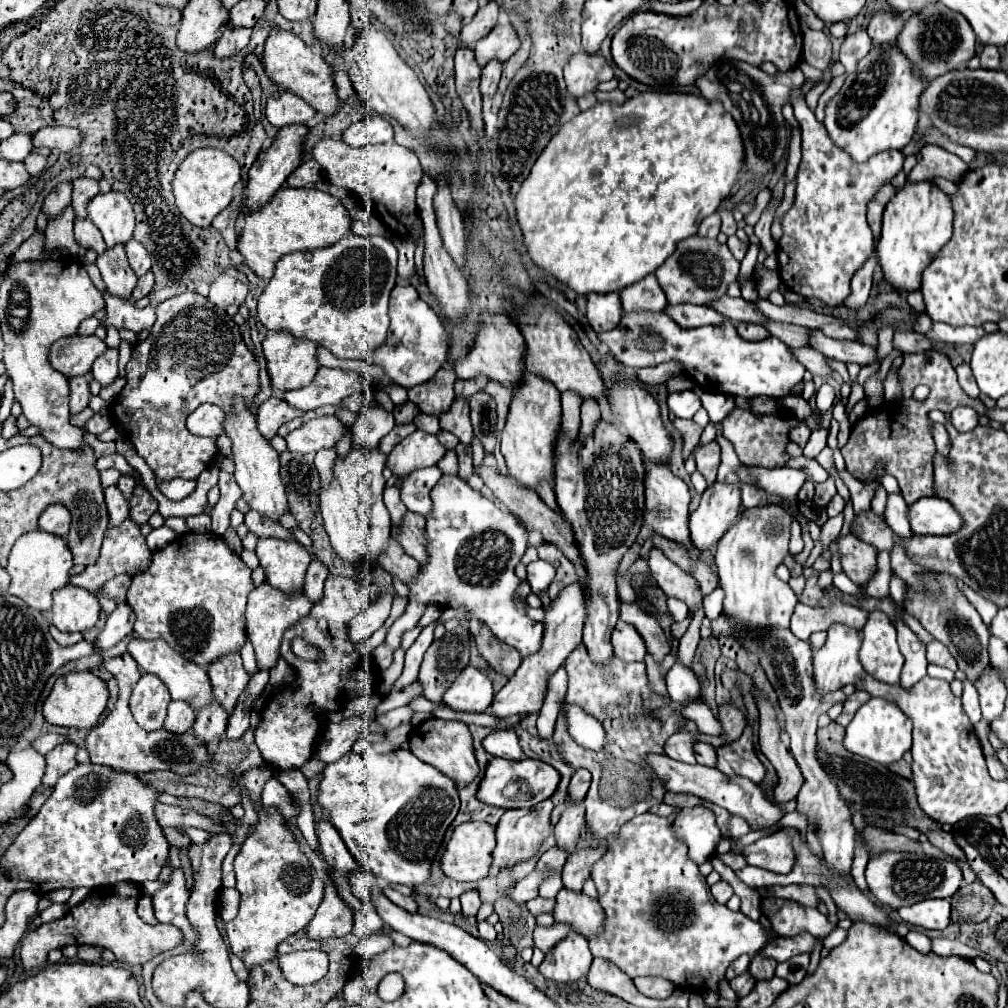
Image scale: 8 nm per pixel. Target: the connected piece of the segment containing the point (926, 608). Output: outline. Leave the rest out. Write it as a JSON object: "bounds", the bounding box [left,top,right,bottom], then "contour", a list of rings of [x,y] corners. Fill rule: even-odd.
{"bounds":[905,574,991,682],"contour":[[[939,574],[939,582],[943,584],[943,592],[945,596],[941,600],[927,600],[925,594],[913,594],[911,590],[907,592],[907,606],[905,610],[909,614],[913,614],[921,626],[941,644],[945,644],[949,648],[949,652],[953,654],[953,658],[959,664],[959,670],[965,672],[969,682],[977,682],[981,678],[981,674],[985,674],[991,668],[991,660],[989,660],[989,630],[985,626],[985,622],[981,620],[979,612],[967,602],[967,598],[957,590],[955,580],[949,578],[947,574]]]}

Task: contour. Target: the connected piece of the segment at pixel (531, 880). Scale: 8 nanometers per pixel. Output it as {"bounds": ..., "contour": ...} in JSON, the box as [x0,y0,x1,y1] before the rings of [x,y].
{"bounds":[505,872,541,904],"contour":[[[531,872],[527,878],[523,878],[521,882],[517,882],[517,884],[513,886],[513,890],[505,892],[505,898],[513,900],[513,902],[517,902],[517,904],[523,904],[523,902],[527,902],[527,900],[533,900],[533,898],[537,898],[539,882],[541,882],[539,874],[537,874],[537,872]]]}

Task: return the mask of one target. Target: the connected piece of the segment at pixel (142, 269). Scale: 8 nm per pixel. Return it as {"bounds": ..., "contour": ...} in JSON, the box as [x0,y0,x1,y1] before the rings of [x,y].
{"bounds":[125,240,151,276],"contour":[[[129,240],[127,246],[125,246],[125,252],[127,252],[129,266],[133,268],[133,272],[135,272],[137,276],[145,276],[145,274],[151,270],[149,252],[147,252],[137,240]]]}

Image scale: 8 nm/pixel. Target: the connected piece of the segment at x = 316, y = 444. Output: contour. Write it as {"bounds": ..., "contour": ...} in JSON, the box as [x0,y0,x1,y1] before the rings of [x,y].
{"bounds":[285,416,347,454],"contour":[[[321,416],[305,422],[293,430],[285,440],[287,448],[299,454],[315,454],[325,448],[335,448],[337,442],[347,434],[347,426],[335,416]]]}

